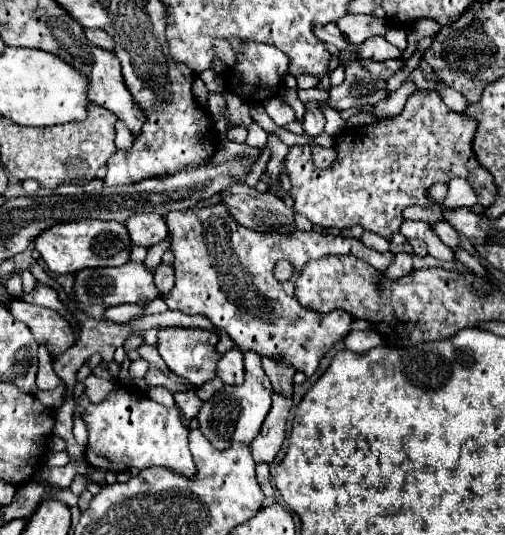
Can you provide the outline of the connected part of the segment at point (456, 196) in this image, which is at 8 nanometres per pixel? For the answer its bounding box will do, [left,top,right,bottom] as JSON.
[447,179,479,207]

